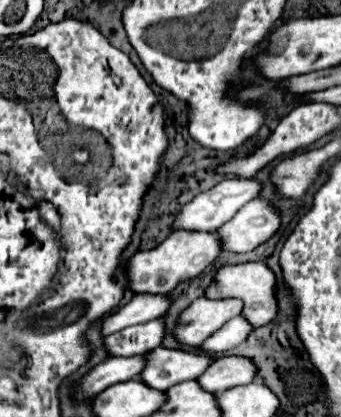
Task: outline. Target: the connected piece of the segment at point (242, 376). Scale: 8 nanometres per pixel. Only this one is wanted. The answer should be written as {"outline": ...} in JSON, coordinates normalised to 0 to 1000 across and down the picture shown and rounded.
{"outline":[[[651,854],[581,906],[581,916],[598,935],[639,945],[698,921],[745,916],[751,897],[757,878],[745,863],[721,854]]]}

